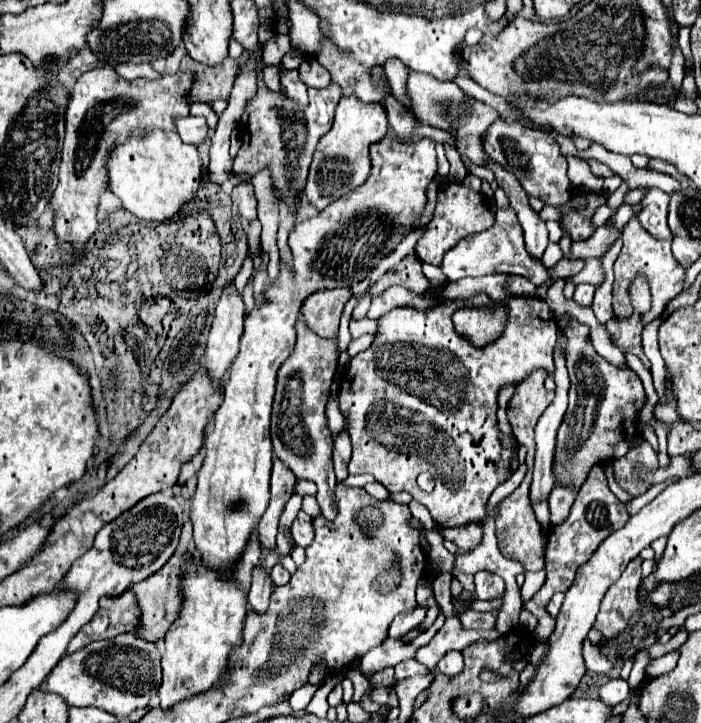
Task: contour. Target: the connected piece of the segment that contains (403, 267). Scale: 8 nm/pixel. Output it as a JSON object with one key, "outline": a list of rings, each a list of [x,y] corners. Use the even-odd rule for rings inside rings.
{"outline":[[[407,255],[401,259],[401,263],[397,263],[393,269],[389,269],[373,287],[371,287],[371,293],[373,295],[379,295],[383,289],[391,287],[391,285],[403,285],[411,291],[417,291],[417,293],[425,293],[431,289],[427,277],[423,275],[421,271],[421,265],[419,265],[419,259],[415,255]]]}

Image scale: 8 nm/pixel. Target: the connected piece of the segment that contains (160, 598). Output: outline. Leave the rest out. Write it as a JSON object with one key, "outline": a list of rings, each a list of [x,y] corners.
{"outline":[[[175,553],[159,573],[151,575],[143,583],[137,583],[133,591],[139,595],[139,607],[143,611],[145,631],[135,633],[141,639],[157,641],[167,633],[171,619],[179,611],[179,567],[189,553]]]}

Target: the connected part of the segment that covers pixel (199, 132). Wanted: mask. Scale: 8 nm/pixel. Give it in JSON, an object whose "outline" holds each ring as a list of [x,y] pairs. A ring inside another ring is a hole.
{"outline":[[[175,117],[175,127],[183,143],[193,143],[199,145],[209,137],[209,129],[203,117]]]}

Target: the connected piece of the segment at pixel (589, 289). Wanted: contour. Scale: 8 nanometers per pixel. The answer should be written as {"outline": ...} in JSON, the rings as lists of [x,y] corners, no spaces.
{"outline":[[[579,283],[577,289],[575,289],[573,299],[575,299],[579,305],[589,307],[591,301],[593,301],[593,295],[595,295],[595,287],[593,287],[593,285],[589,285],[589,283]]]}

